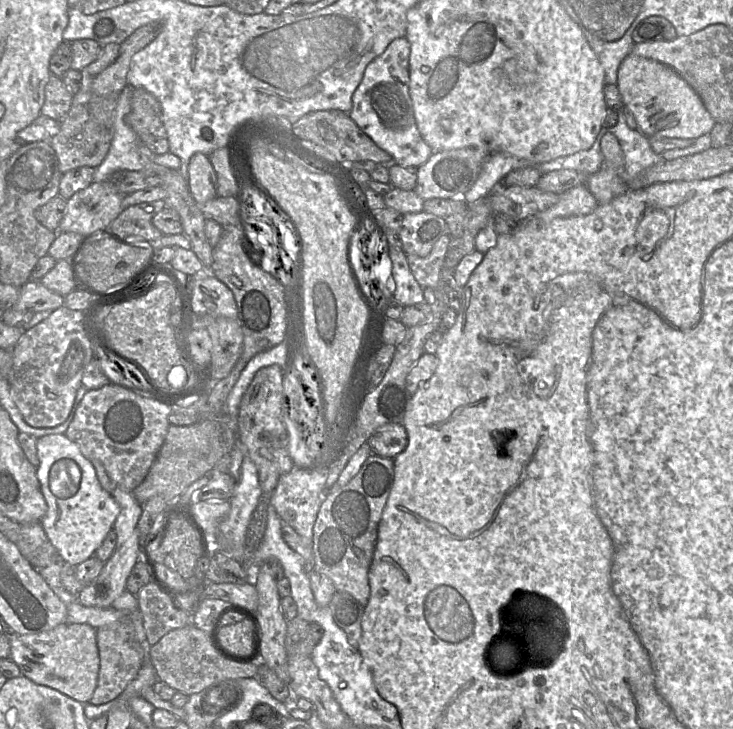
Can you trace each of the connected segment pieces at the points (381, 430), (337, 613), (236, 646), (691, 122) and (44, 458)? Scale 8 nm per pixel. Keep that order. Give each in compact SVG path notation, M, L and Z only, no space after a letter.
M388 423L379 427L367 441L372 453L395 458L408 445L408 435L402 423Z
M336 591L328 604L328 608L335 623L346 633L348 642L358 649L365 607L350 594Z
M248 620L224 625L218 633L220 643L229 651L243 657L254 654L256 644L256 628Z
M630 53L619 67L617 85L624 106L633 114L639 130L647 137L697 139L710 134L716 123L694 89L675 70L655 60Z
M65 434L42 436L37 439L36 447L40 462L36 468L36 475L48 507L40 524L65 562L77 566L95 555L107 534L113 529L120 507L111 493L101 487L91 461L82 455L79 446L67 438Z

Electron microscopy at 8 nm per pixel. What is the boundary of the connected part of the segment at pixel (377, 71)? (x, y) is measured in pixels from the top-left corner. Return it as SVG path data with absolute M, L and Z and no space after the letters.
M407 38L393 40L386 50L366 67L363 78L353 93L352 110L348 115L381 149L392 156L394 163L402 167L418 169L428 161L433 151L421 137L416 125L409 95L409 60L410 43Z

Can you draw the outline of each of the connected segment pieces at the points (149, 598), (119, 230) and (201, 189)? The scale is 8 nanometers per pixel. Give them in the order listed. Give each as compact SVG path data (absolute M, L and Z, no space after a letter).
M152 581L136 594L148 646L156 644L168 632L193 625L193 615L175 607L171 599Z
M164 200L143 202L140 204L129 206L125 208L104 231L109 233L110 235L114 235L118 238L124 238L128 241L135 241L135 239L139 239L139 241L144 241L152 244L149 241L156 241L163 235L163 233L153 225L152 219L158 212L163 210L165 207L166 204Z
M195 153L188 165L188 186L197 204L217 197L217 175L209 156Z

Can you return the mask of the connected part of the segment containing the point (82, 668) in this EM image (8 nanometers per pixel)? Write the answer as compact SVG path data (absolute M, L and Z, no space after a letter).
M62 623L55 628L27 635L10 635L10 659L14 661L21 674L36 684L53 688L83 704L89 703L98 681L100 659L96 639L96 629L83 623Z

